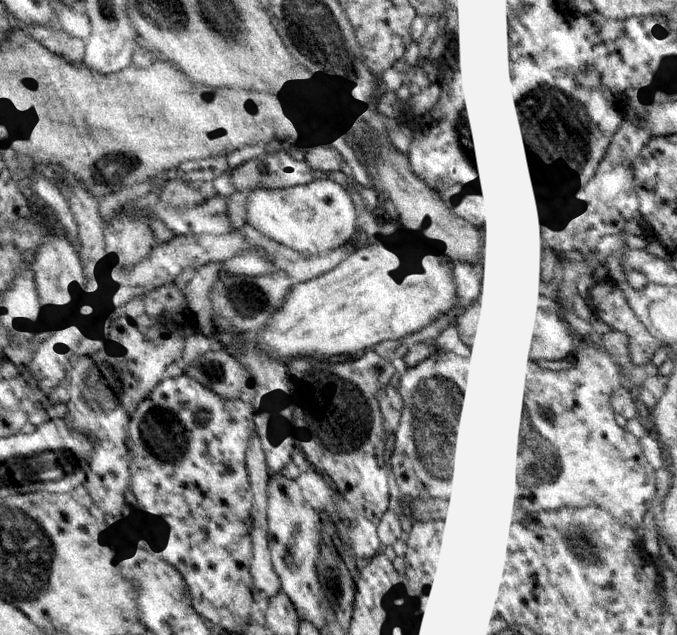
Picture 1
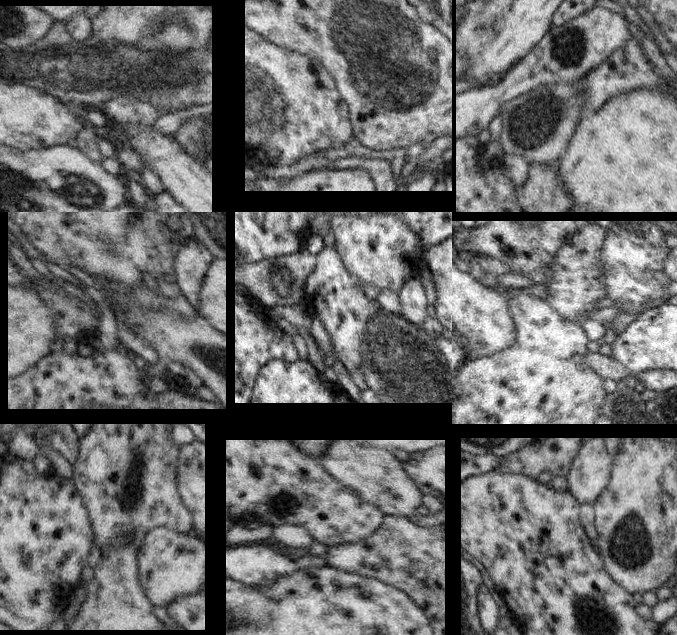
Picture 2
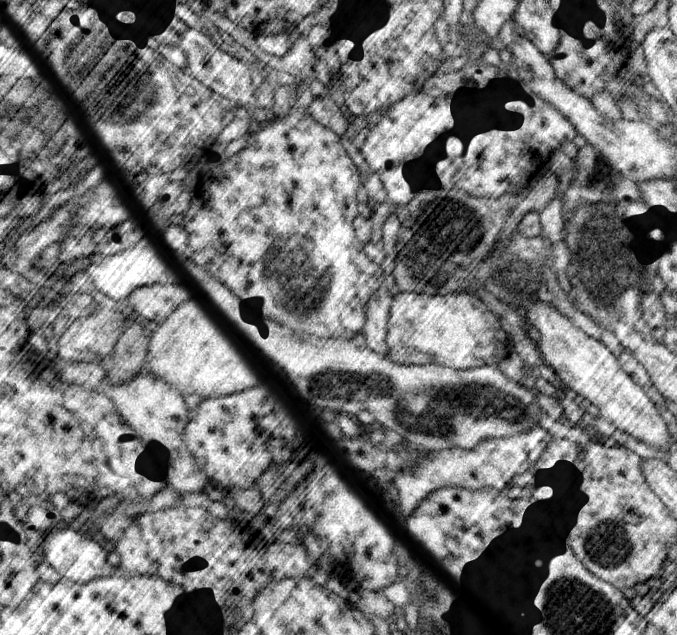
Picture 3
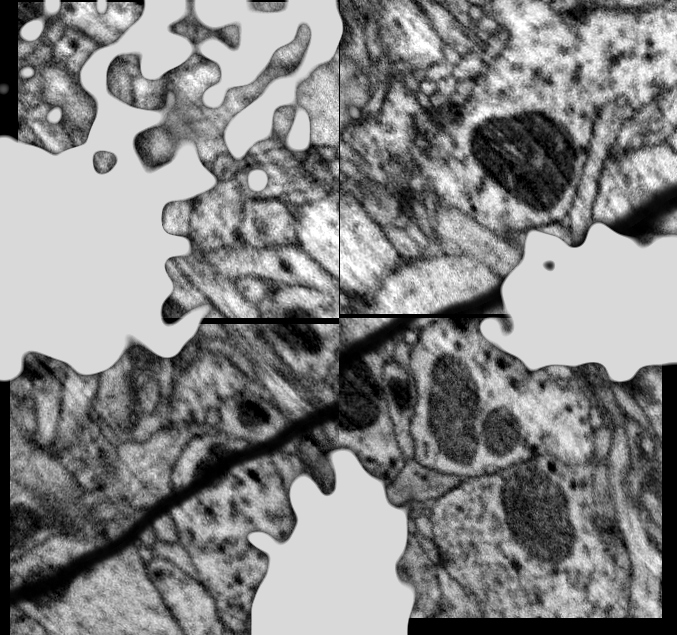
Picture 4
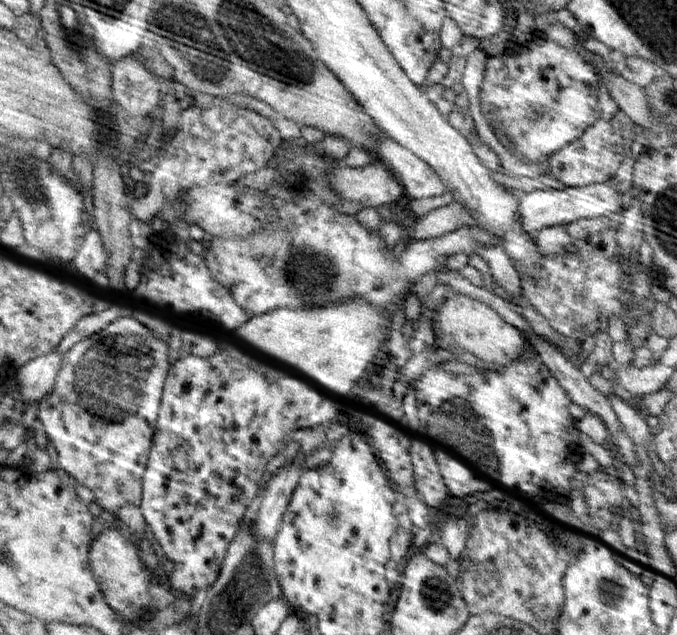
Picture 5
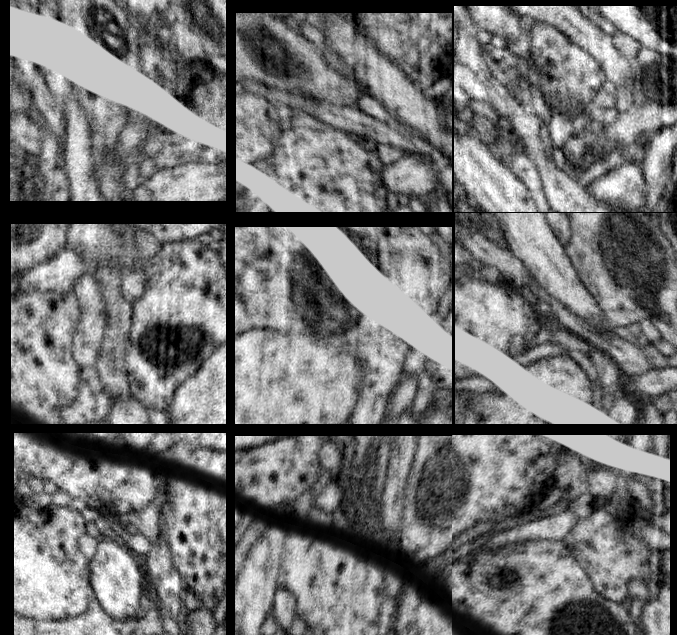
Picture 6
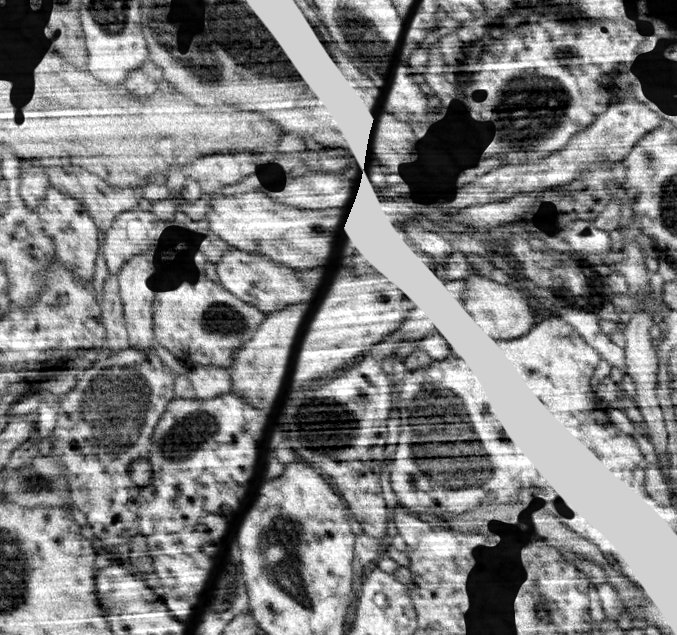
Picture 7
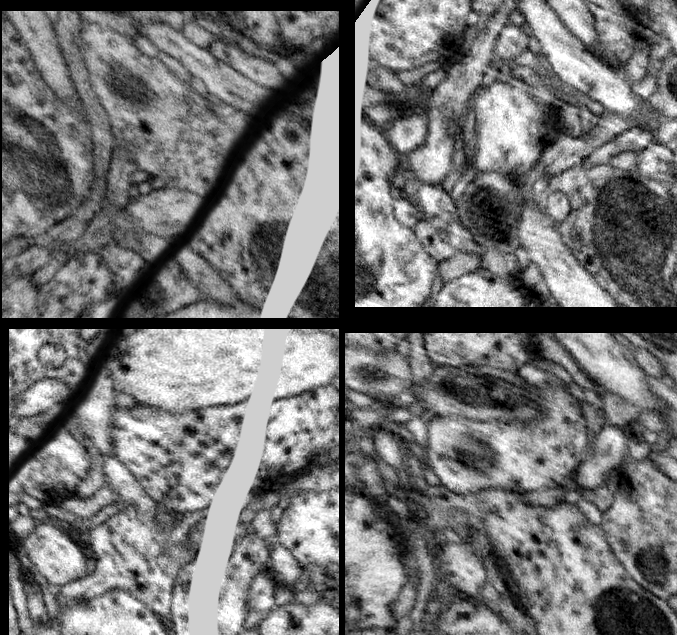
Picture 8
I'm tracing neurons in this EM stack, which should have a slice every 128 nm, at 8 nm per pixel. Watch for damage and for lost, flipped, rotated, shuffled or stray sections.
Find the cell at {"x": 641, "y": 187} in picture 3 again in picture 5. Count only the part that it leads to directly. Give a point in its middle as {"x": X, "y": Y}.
{"x": 539, "y": 210}

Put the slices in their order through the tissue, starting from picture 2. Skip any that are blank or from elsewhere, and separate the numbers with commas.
2, 3, 8, 6, 5, 7, 1, 4

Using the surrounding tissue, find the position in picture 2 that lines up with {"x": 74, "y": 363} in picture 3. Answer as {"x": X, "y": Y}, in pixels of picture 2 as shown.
{"x": 513, "y": 172}

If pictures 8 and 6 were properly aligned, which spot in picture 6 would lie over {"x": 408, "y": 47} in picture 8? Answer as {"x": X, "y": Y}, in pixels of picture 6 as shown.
{"x": 400, "y": 76}

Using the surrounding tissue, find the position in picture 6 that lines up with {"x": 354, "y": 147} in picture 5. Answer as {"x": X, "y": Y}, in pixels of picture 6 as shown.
{"x": 374, "y": 147}

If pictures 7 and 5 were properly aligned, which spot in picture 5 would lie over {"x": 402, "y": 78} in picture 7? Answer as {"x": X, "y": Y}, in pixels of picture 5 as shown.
{"x": 406, "y": 95}

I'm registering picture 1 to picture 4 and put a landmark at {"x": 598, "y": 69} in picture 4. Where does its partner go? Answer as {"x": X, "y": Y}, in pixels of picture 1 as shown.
{"x": 593, "y": 59}

